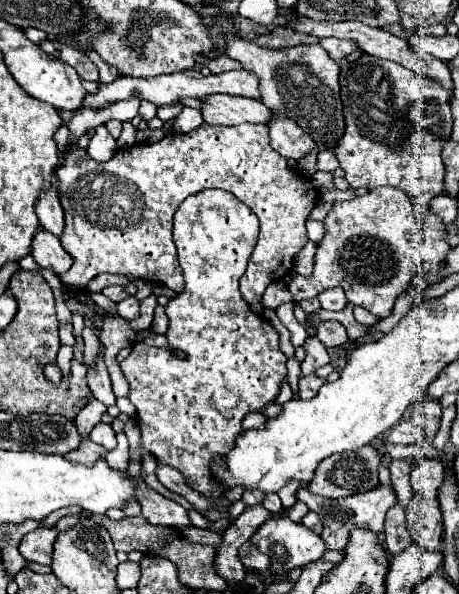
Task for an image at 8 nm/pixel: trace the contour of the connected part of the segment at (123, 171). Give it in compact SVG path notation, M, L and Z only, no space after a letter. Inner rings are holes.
M202 124L200 128L196 128L196 130L188 132L188 134L176 134L176 132L172 132L172 134L166 134L160 142L134 144L134 146L130 146L130 148L118 150L110 160L106 160L106 162L102 162L102 164L98 164L98 160L90 160L88 152L86 152L84 148L78 148L76 142L72 142L72 144L66 148L62 160L64 160L62 166L56 170L58 186L60 186L58 196L60 196L60 204L62 204L62 208L64 208L64 216L66 216L66 230L62 232L60 242L62 242L64 250L74 256L72 268L70 268L66 274L62 274L62 278L60 278L66 288L86 288L86 284L88 284L94 276L108 272L108 274L126 276L126 278L130 278L130 280L142 278L142 280L150 280L150 282L162 282L162 284L168 286L170 290L182 292L182 290L184 290L184 276L182 276L182 268L180 268L178 258L176 258L176 246L174 246L174 242L172 242L172 216L174 216L174 212L178 210L178 206L184 202L184 198L188 198L190 194L196 194L196 192L206 190L206 188L220 188L220 190L232 192L238 200L242 200L246 206L250 206L250 208L254 210L254 214L258 216L258 220L260 220L262 240L256 244L254 252L252 252L252 256L250 256L248 268L246 268L244 276L240 278L240 294L242 294L242 298L248 300L248 304L258 304L258 302L262 300L262 294L264 294L266 286L268 286L270 282L276 282L276 280L284 278L284 276L292 270L294 256L296 256L296 254L304 248L304 244L308 242L308 234L306 234L306 228L304 228L306 218L308 218L310 210L312 210L312 208L316 206L316 202L318 202L318 192L316 192L316 190L312 192L314 186L312 186L310 182L304 182L298 172L294 174L294 170L288 168L286 158L278 156L278 152L274 152L274 150L270 148L270 134L268 134L268 126L266 126L266 124L238 124L238 126L210 126L210 124Z

